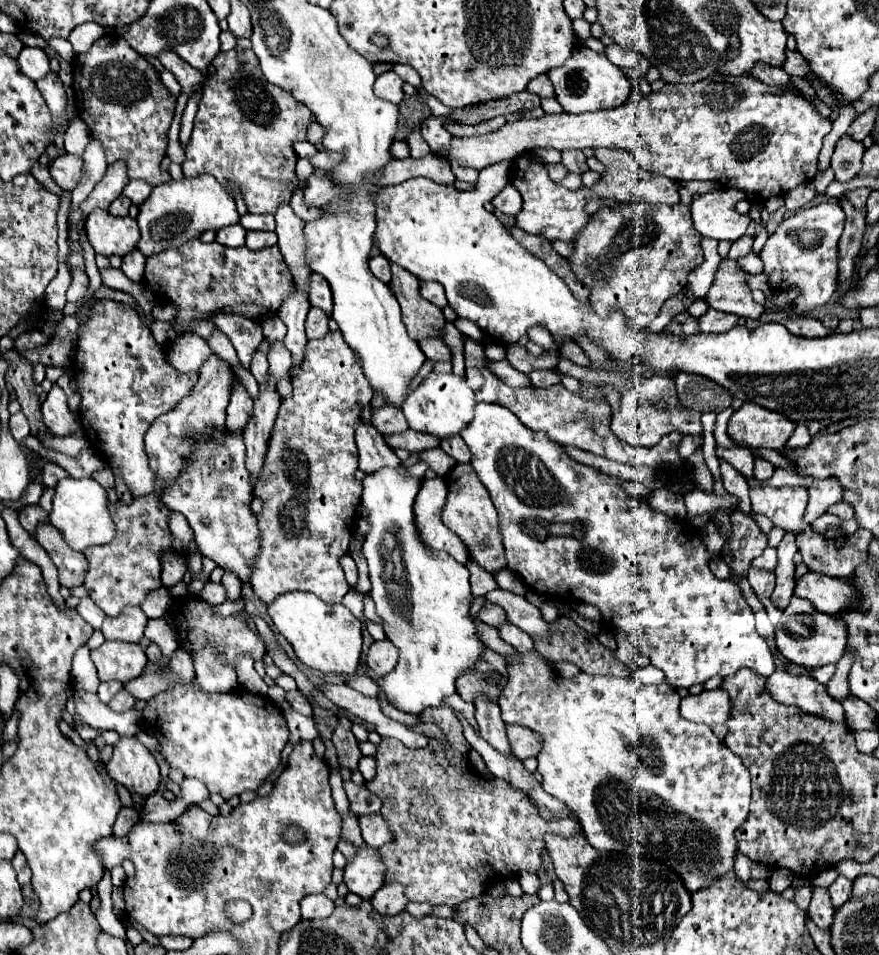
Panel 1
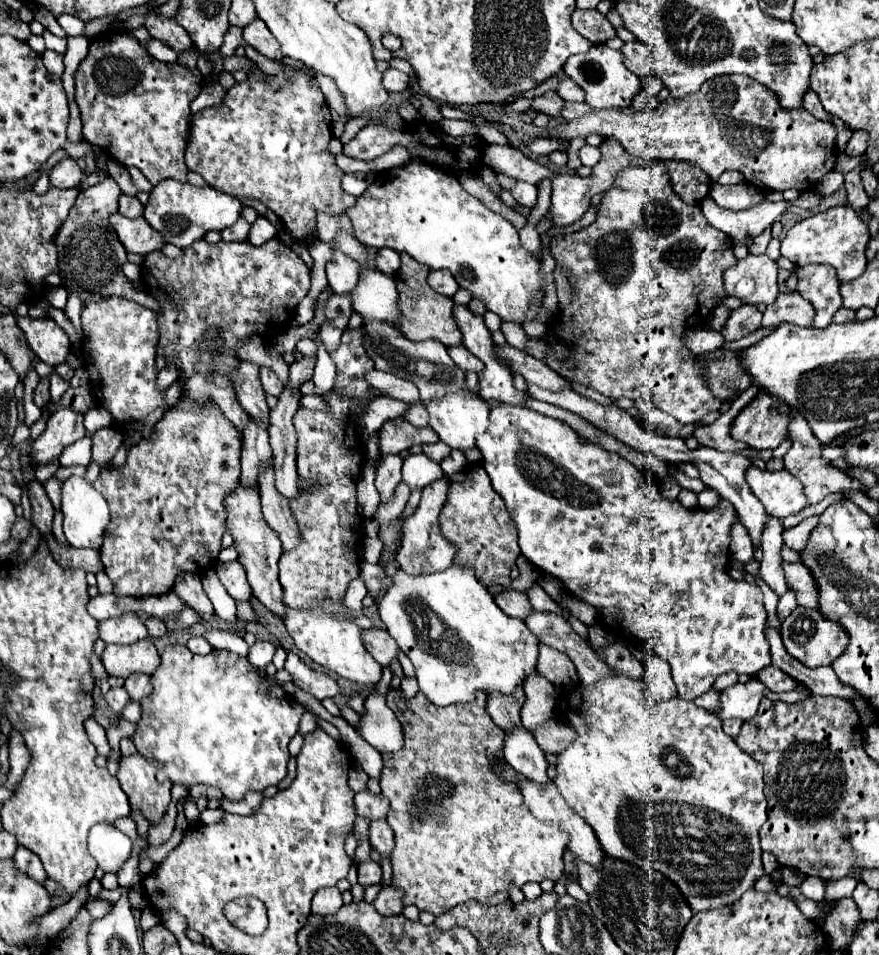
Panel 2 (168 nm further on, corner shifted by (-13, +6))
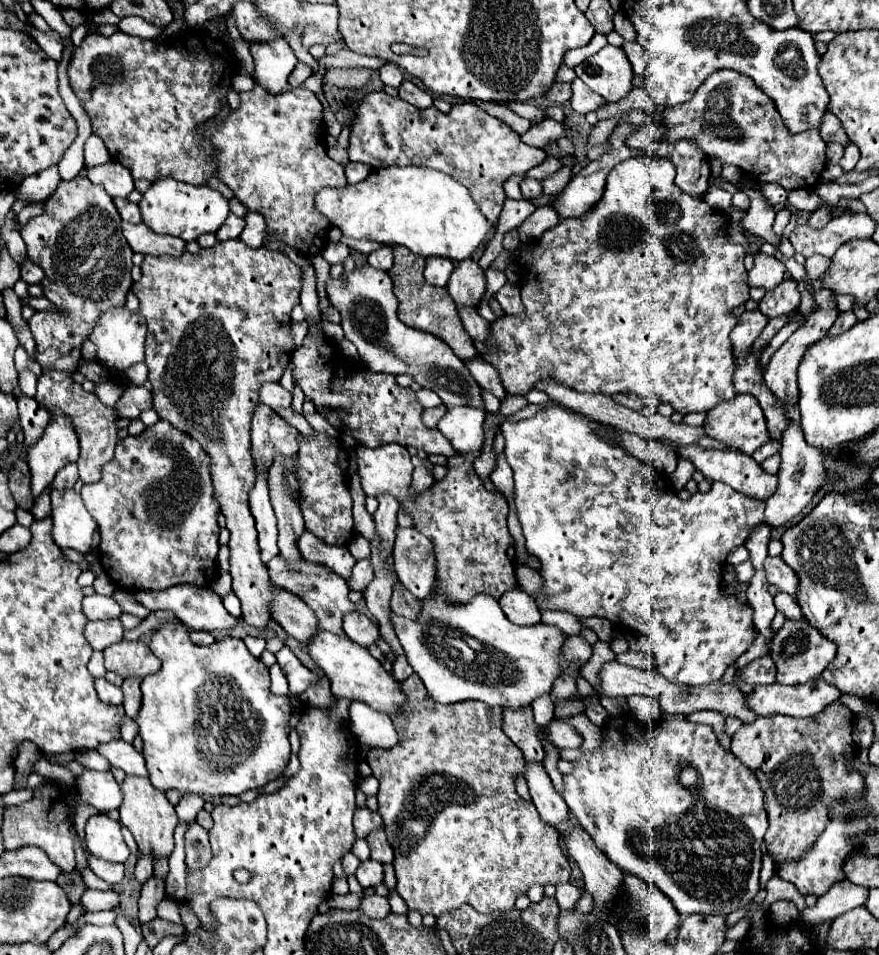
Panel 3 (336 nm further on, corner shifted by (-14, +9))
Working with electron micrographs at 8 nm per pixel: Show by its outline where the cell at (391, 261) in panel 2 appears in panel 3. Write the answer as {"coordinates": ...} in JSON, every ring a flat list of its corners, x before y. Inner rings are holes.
{"coordinates":[[379,247,377,251,373,251,369,257,367,257,369,265,373,269,379,269,379,271,389,271,391,265,393,265,393,249,391,247]]}

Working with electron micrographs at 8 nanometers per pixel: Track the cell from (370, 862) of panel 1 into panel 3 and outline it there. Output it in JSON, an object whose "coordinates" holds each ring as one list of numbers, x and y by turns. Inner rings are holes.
{"coordinates":[[373,859,363,861,359,865,359,869,355,871,355,875,357,875,361,887,375,887,377,883,383,881,383,865,379,861,373,861]]}

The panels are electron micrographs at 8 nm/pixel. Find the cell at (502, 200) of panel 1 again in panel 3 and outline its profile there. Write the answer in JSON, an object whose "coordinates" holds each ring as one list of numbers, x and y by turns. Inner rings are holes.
{"coordinates":[[523,179,521,181,521,193,529,201,537,201,541,197,541,181,537,179]]}

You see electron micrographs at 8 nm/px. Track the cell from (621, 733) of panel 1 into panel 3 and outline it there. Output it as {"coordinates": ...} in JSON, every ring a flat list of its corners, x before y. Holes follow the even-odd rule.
{"coordinates":[[663,715,659,729,651,729,647,735,643,731,643,725,631,717,611,717,607,725,603,727,603,741,595,751,585,751,579,759,573,761,573,771,569,775,563,775,563,793,561,797,569,805,571,813,577,817,581,827,591,835,595,845,623,871,633,873,641,879,645,879,649,885,655,885,667,897,673,901,675,909,681,915,693,915,693,913,705,913,705,915,723,915,727,917,731,911,743,909,753,901,753,897,759,891,759,873,761,873,761,843,763,835,767,831,767,813,765,813,765,803,763,803,763,791,759,787,759,781,747,765,743,765,729,749,723,749,709,725,701,723,691,723,685,715],[685,765,691,765,697,769,699,779,693,785,693,789,687,789,681,781,681,769]]}

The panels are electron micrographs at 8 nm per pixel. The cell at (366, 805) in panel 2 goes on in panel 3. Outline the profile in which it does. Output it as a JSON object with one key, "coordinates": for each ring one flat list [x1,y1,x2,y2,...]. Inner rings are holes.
{"coordinates":[[357,807,353,817,353,827,357,837,367,837,373,829,383,827,383,817,379,815,379,811,371,811,369,807]]}

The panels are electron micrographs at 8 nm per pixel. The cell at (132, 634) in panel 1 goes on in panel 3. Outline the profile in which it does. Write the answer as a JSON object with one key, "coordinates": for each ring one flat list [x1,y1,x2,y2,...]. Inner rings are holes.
{"coordinates":[[103,619,103,621,91,621,85,627,85,637,89,645,97,651,103,651,105,647,123,641,123,625,119,619]]}

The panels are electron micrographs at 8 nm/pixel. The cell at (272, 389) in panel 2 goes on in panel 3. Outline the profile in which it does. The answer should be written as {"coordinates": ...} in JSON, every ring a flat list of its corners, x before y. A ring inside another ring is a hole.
{"coordinates":[[263,383,259,389,259,399,273,411,291,405,291,393,285,387,281,387,281,383]]}

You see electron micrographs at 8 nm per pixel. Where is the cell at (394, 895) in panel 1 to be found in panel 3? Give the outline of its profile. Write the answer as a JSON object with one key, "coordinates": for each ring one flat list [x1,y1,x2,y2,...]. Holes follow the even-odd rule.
{"coordinates":[[377,893,365,897,363,903,361,903,361,909,363,909,369,917,375,917,375,919,383,919,383,917,387,917,387,915,391,913,391,907,389,907,387,897,381,897,381,895,377,895]]}

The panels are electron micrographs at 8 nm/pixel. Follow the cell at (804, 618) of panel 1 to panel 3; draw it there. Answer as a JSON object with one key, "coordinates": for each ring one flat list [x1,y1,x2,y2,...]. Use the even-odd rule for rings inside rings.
{"coordinates":[[805,617,797,621,787,619,783,627,777,631,777,635,773,637,773,649,771,649,771,659,777,665,777,683,797,685,819,677,823,669,831,663,835,653,837,653,835,643,823,637,815,627,811,627]]}

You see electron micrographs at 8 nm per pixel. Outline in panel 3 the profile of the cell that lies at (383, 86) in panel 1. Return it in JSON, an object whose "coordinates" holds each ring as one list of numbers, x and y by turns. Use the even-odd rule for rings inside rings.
{"coordinates":[[387,63,387,65,383,65,381,67,381,81,385,83,385,85,391,85,391,87,399,87,401,83,403,83,403,73,401,73,401,69,395,65,395,63]]}

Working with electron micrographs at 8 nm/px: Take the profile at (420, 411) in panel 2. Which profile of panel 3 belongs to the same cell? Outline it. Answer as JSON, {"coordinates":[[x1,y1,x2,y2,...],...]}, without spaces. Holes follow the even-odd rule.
{"coordinates":[[445,405,435,407,435,409,425,409,425,411,423,411,423,423,425,423,427,427,437,427,437,423,439,423,439,419,443,417,445,411,447,411]]}

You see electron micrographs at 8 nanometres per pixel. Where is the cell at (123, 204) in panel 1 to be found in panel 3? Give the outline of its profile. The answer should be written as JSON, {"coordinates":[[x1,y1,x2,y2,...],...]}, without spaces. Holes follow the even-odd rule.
{"coordinates":[[115,197,115,207,117,207,121,219,131,221,131,223,141,223,141,211,139,211,137,203,131,203,125,197]]}

